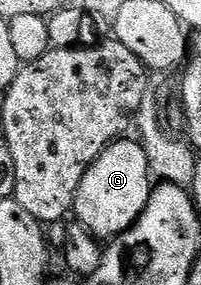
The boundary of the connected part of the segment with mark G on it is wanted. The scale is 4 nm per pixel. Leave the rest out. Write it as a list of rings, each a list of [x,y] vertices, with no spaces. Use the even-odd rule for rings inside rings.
[[[122,137],[103,149],[87,173],[83,173],[83,181],[79,181],[72,214],[76,222],[84,226],[97,241],[112,241],[131,229],[149,200],[151,176],[147,153],[136,138],[129,138]]]

